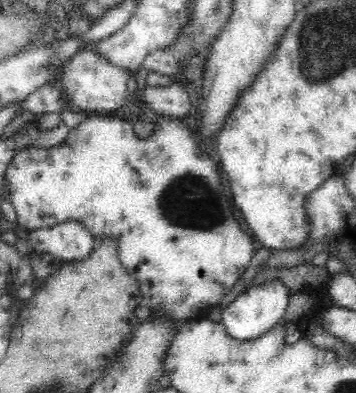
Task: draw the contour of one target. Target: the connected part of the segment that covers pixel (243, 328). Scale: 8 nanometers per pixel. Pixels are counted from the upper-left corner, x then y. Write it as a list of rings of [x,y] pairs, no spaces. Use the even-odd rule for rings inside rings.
[[[268,280],[260,286],[248,285],[224,308],[221,322],[226,332],[239,341],[257,339],[280,323],[285,315],[288,299],[289,290],[280,280]]]

